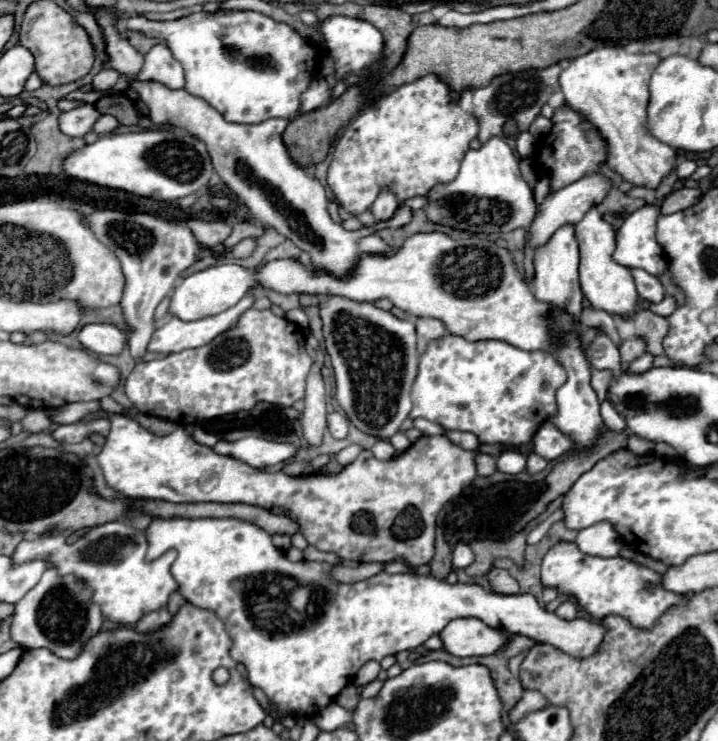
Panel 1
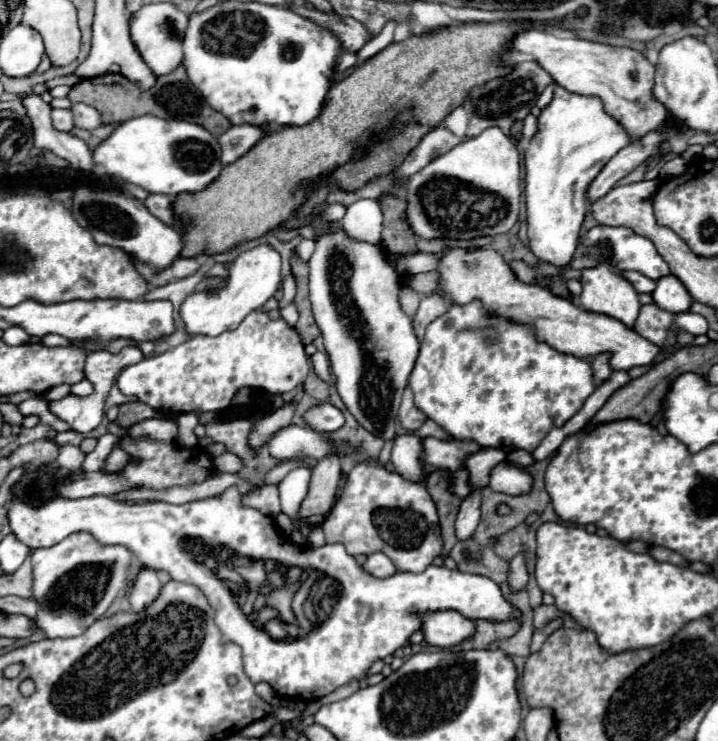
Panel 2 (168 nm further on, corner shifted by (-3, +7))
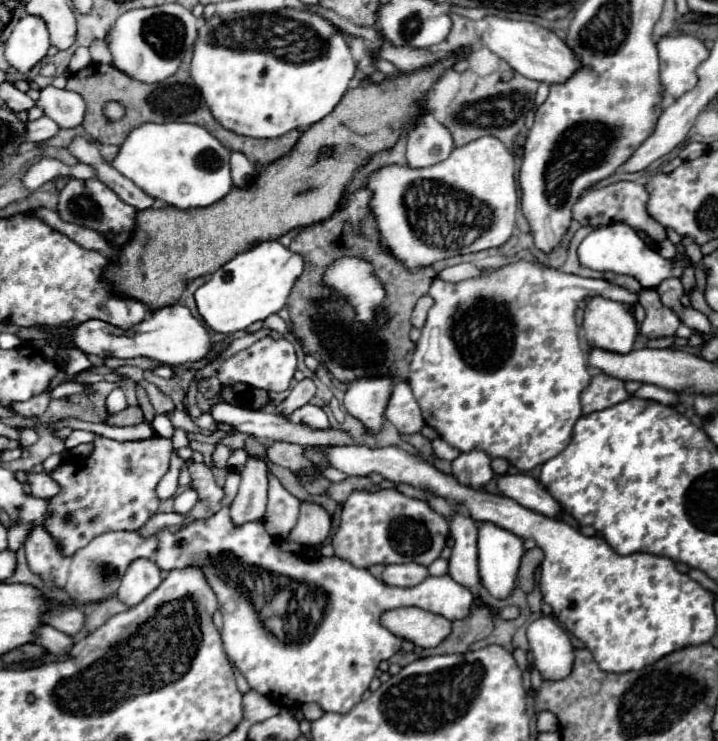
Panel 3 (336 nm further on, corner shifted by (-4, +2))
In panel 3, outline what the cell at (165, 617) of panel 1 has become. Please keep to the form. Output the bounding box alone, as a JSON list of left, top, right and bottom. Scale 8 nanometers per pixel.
[116,558,162,606]

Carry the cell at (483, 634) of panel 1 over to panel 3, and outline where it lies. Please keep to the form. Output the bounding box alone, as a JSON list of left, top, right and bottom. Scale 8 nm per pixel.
[382,608,452,648]

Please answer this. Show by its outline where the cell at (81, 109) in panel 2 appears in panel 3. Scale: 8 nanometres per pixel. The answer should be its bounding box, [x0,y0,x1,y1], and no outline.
[36,86,86,128]

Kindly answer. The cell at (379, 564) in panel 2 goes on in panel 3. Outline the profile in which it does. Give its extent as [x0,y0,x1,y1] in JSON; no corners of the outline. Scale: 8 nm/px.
[382,562,428,588]

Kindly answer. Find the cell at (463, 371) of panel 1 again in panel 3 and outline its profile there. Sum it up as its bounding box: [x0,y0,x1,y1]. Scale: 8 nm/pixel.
[406,260,638,472]

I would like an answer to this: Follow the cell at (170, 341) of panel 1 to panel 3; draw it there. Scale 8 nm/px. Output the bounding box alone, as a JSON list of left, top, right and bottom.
[196,242,302,334]

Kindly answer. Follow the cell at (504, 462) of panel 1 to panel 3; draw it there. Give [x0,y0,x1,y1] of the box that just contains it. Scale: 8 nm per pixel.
[452,450,494,490]

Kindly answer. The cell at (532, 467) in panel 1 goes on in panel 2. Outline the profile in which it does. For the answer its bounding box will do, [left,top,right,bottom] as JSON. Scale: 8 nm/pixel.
[507,449,533,467]

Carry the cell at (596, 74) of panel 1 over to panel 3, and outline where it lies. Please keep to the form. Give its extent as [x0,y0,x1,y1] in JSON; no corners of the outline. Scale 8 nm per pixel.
[482,16,582,84]

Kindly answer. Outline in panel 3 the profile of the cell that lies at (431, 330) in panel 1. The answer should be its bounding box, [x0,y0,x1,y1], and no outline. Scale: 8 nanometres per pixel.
[412,296,434,328]

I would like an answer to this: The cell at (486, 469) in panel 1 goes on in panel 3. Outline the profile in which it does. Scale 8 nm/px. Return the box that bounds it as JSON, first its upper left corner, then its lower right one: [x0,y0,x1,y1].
[498,474,560,516]

